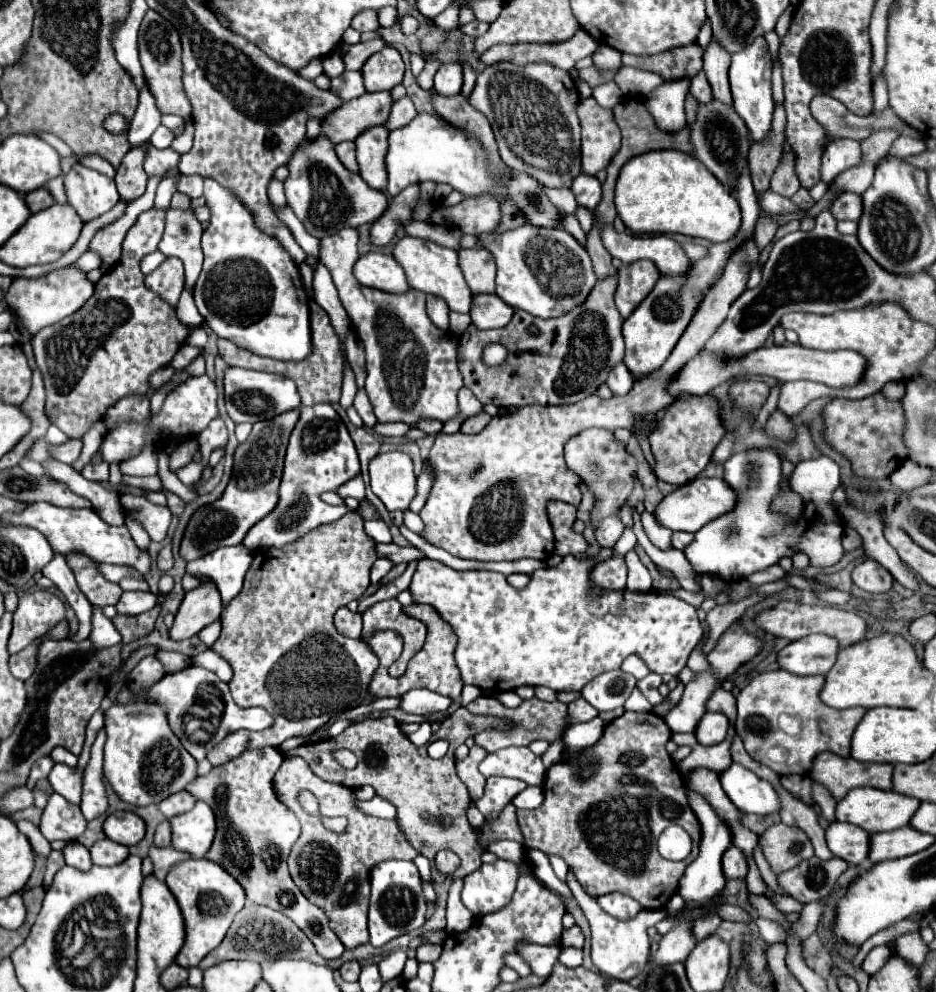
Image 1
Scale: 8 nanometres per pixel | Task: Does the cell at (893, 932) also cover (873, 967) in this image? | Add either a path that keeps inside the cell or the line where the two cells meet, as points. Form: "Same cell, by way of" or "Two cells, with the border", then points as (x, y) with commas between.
Two cells, with the border (861, 966), (863, 964), (863, 961), (865, 961), (865, 957), (867, 957), (867, 953), (869, 953), (869, 951), (871, 951), (873, 947), (891, 945)

